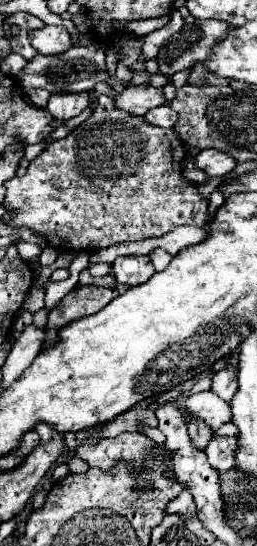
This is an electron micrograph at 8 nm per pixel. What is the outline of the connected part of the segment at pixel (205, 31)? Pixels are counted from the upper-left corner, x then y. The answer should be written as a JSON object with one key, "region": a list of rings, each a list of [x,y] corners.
{"region":[[[195,19],[193,23],[185,23],[183,29],[159,49],[159,71],[173,75],[205,61],[213,47],[219,45],[231,29],[229,23],[219,19]]]}

